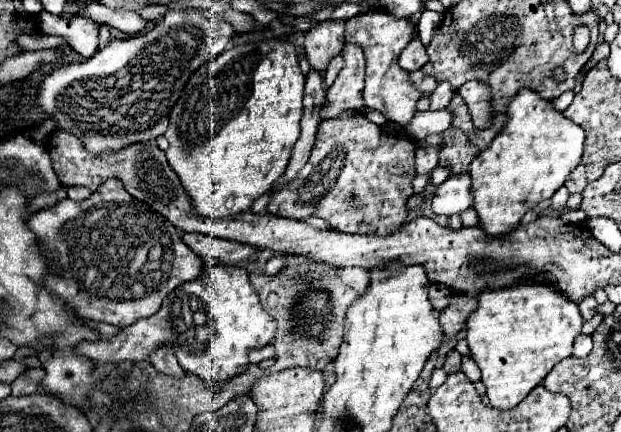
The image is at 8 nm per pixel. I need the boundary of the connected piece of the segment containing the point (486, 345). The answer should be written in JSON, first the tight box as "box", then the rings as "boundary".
{"box":[466,281,582,409],"boundary":[[[522,281],[522,285],[514,285],[514,289],[488,289],[486,293],[478,293],[478,309],[474,309],[474,313],[466,319],[466,341],[470,347],[470,355],[476,361],[476,365],[482,371],[482,383],[486,385],[486,395],[490,399],[490,405],[496,409],[512,409],[516,407],[528,393],[530,389],[534,389],[536,385],[540,385],[544,381],[544,377],[548,375],[548,371],[562,359],[572,355],[572,343],[576,339],[576,335],[580,335],[582,329],[582,315],[578,311],[578,305],[574,301],[570,301],[568,297],[562,297],[562,293],[558,293],[558,289],[550,289],[550,285],[538,285],[538,281]]]}

